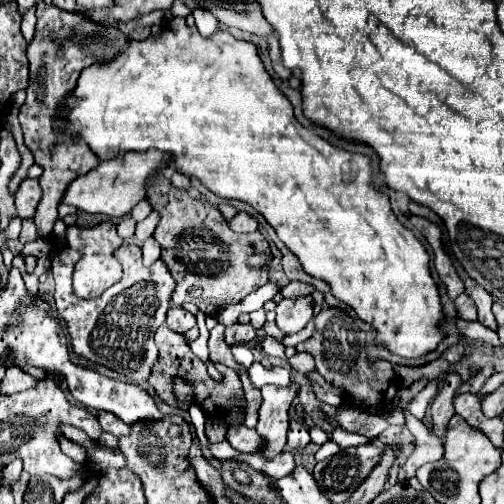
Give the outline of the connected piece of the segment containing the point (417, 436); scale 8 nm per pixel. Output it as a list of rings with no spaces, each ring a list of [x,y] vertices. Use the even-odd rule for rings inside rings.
[[[406,413],[406,427],[414,435],[414,453],[408,457],[408,461],[398,471],[398,481],[400,483],[412,479],[420,465],[438,461],[444,453],[444,449],[440,445],[440,439],[432,435],[432,431],[426,427],[424,421],[418,421],[416,417]]]

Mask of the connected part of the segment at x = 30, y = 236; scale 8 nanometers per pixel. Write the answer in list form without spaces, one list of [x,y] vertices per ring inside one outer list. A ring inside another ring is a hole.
[[[32,219],[22,221],[22,233],[20,233],[20,243],[28,243],[28,241],[36,241],[36,225]]]

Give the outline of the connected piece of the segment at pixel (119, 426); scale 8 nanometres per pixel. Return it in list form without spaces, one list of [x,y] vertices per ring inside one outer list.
[[[100,411],[100,413],[98,413],[98,421],[100,421],[102,431],[112,433],[112,435],[116,435],[116,437],[124,437],[124,435],[130,433],[130,425],[124,425],[124,421],[120,421],[120,419],[118,419],[116,415],[112,415],[112,413]]]

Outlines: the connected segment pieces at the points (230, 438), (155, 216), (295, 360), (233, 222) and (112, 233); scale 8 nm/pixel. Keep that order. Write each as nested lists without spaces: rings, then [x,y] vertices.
[[[230,425],[226,441],[240,453],[260,453],[264,449],[264,439],[246,425]]]
[[[152,211],[144,221],[140,221],[140,223],[136,225],[136,239],[138,239],[138,241],[144,241],[144,239],[152,237],[158,221],[160,221],[160,213],[158,213],[158,211]]]
[[[296,353],[294,357],[288,359],[288,363],[298,373],[310,373],[310,371],[314,371],[314,357],[310,353]]]
[[[236,213],[230,221],[228,221],[230,229],[234,233],[252,233],[258,229],[258,223],[254,217],[250,217],[248,213]]]
[[[102,223],[92,229],[82,229],[82,227],[68,227],[66,229],[66,245],[80,251],[82,259],[76,263],[74,269],[74,293],[82,299],[88,297],[98,297],[114,285],[122,277],[122,265],[112,257],[112,253],[122,245],[122,239],[116,233],[116,227],[110,223]]]

